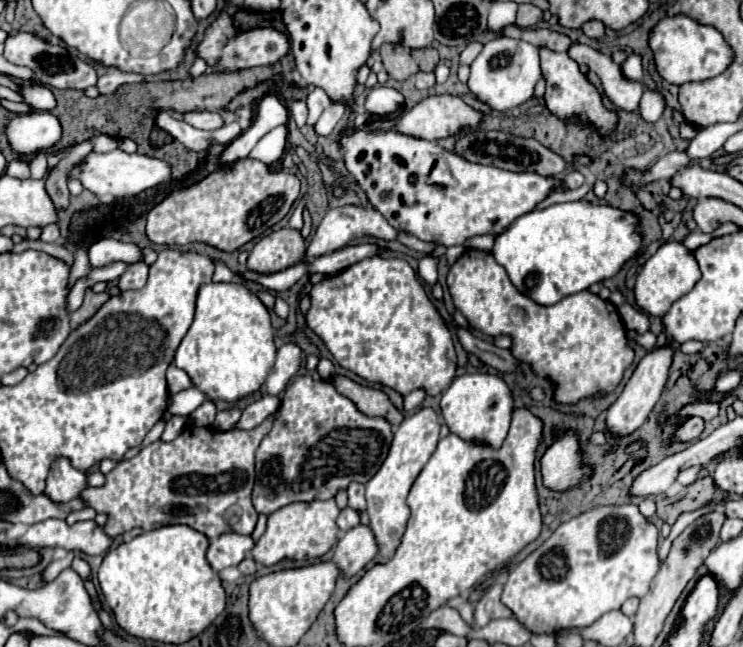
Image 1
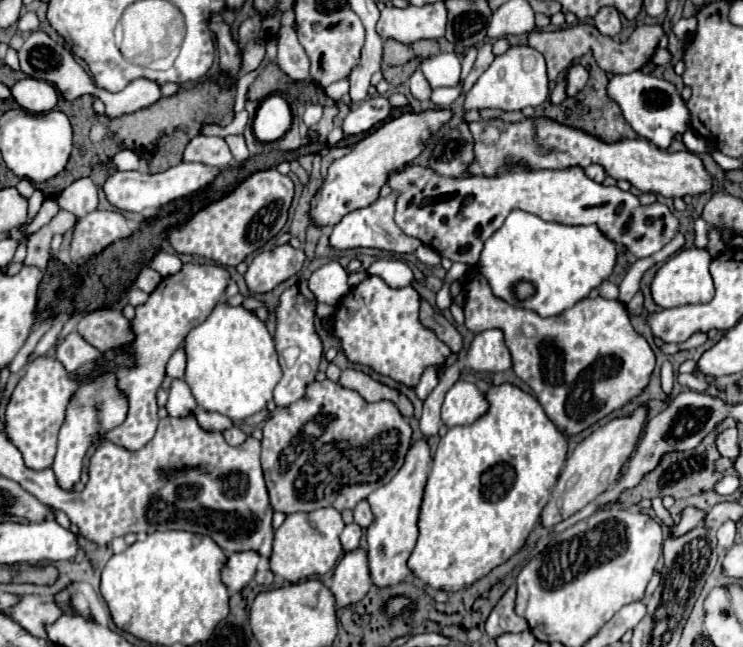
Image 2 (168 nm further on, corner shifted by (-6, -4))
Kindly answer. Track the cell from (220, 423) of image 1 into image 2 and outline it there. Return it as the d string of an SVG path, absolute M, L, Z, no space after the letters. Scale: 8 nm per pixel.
M232 427L232 429L224 431L224 439L226 439L226 443L228 443L228 445L238 447L240 443L244 443L244 441L246 441L246 433L244 433L240 427Z

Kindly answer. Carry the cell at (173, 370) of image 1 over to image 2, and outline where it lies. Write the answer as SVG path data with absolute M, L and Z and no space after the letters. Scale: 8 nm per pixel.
M178 347L166 365L166 373L172 379L182 379L184 371L186 371L186 355L184 355L184 347Z

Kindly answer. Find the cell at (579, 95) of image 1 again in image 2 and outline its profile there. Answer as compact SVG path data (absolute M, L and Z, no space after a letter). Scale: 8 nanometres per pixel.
M578 63L568 69L566 77L568 77L568 95L576 95L584 87L584 83L588 81L586 69L582 65L578 65Z

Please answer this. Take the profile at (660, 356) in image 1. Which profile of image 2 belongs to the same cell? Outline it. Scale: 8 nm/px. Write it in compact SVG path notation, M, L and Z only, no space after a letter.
M640 407L634 411L634 415L624 419L612 419L610 423L598 427L592 435L588 435L584 441L576 445L572 455L566 461L566 469L562 471L550 503L542 511L542 527L550 529L558 525L560 521L572 517L582 507L586 507L590 501L594 501L600 493L604 493L620 475L622 465L630 459L632 451L636 449L636 443L642 435L642 427L646 421L646 407Z

